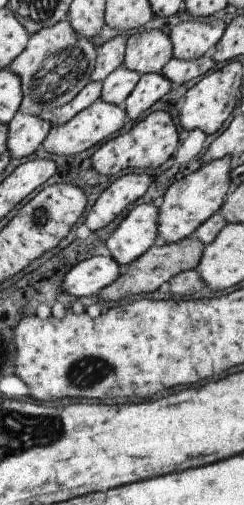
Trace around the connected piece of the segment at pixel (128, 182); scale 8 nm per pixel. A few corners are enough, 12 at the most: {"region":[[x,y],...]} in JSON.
{"region":[[144,173],[120,176],[100,194],[84,224],[108,226],[146,194]]}

